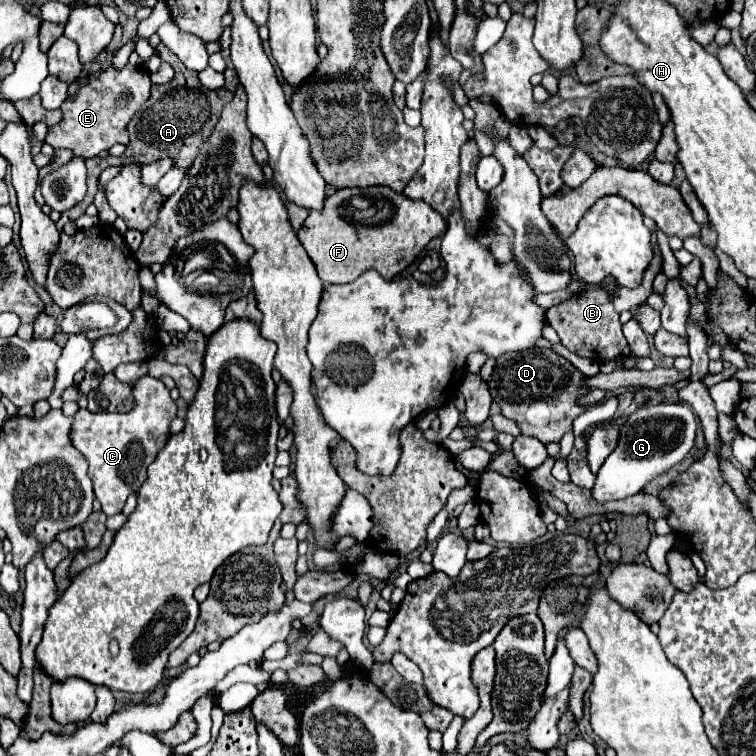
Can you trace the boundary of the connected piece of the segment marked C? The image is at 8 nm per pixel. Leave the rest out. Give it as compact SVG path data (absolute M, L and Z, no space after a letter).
M143 376L133 384L135 406L127 414L93 414L79 408L71 424L71 444L89 462L89 478L95 498L101 502L105 516L119 514L129 494L135 494L147 478L147 464L155 460L169 440L169 424L177 416L177 404L169 396L167 386L153 376Z

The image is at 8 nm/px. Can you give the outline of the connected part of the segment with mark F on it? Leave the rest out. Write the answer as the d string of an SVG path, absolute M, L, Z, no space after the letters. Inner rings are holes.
M367 186L341 188L327 196L323 210L311 210L297 234L325 284L349 284L369 268L377 270L385 280L391 280L417 258L429 240L445 230L445 220L429 204L411 200L391 188ZM355 198L357 204L369 204L369 224L351 224L343 218L341 210Z

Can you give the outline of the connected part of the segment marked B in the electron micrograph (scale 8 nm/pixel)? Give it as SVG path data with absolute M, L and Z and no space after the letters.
M581 290L569 300L561 302L547 310L549 324L557 330L561 344L581 358L591 358L595 362L627 358L631 354L629 344L621 332L619 314L613 308L613 302L605 290Z

